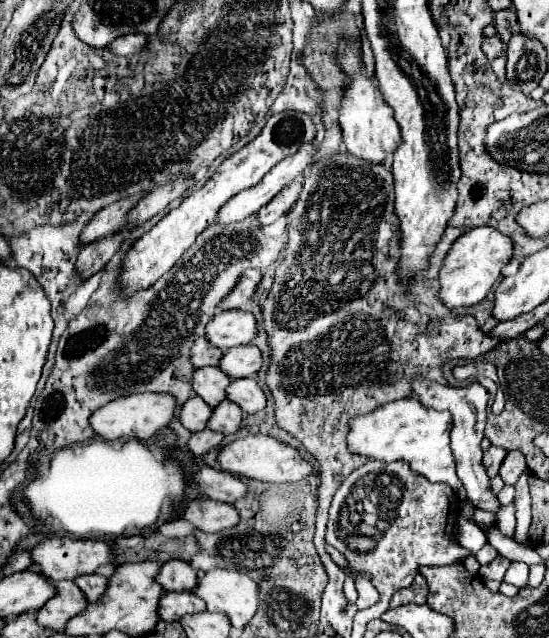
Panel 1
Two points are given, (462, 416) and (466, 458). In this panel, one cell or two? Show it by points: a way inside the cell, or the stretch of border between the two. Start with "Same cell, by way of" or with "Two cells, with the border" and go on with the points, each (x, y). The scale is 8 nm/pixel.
Same cell, by way of (467, 437)

